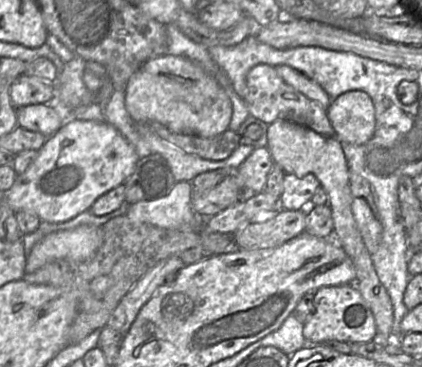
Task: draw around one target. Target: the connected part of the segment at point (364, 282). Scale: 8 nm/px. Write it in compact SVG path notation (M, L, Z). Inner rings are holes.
M275 120L267 127L267 145L273 162L278 164L286 174L302 176L312 174L319 181L327 194L328 205L333 219L333 235L336 242L352 260L356 279L353 284L368 303L376 326L374 342L383 346L390 343L393 325L393 305L391 298L380 282L371 256L366 249L352 213L352 194L349 185L349 168L343 153L341 142L335 136L322 136L314 130L286 120Z

